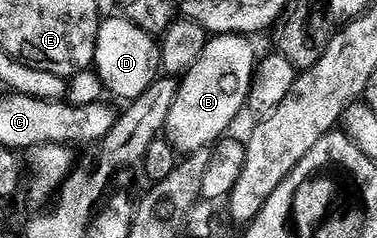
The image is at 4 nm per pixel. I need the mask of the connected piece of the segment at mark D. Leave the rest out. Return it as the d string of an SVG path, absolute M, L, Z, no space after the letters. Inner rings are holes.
M104 18L99 24L99 32L95 35L95 62L93 70L108 92L119 99L135 100L157 78L157 64L159 62L159 47L156 36L137 29L128 19Z

